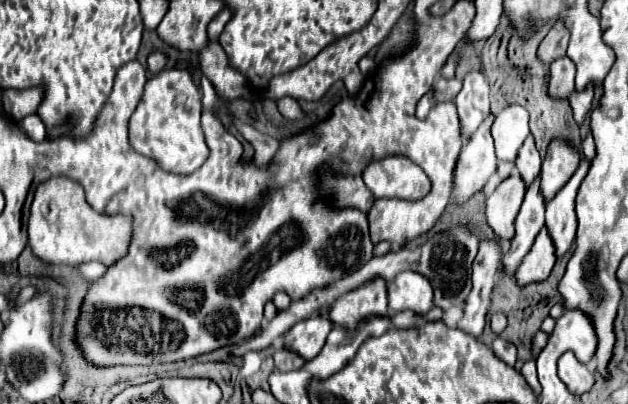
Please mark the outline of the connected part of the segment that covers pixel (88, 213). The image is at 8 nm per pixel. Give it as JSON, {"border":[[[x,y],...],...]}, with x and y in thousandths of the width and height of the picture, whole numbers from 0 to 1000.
{"border":[[[84,438],[68,448],[56,473],[43,582],[43,606],[53,616],[53,631],[72,651],[100,651],[116,661],[135,646],[161,646],[164,656],[177,656],[180,641],[202,626],[209,597],[209,542],[196,532],[174,537],[148,522],[135,498],[132,463],[123,448]]]}

